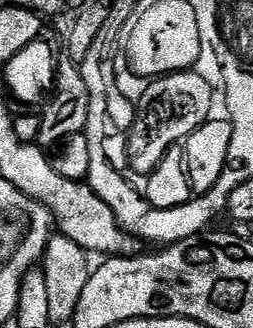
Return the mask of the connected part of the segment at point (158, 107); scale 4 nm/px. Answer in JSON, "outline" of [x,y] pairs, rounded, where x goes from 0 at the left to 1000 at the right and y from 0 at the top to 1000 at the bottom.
{"outline":[[[747,213],[747,216],[704,216],[688,226],[660,226],[640,229],[632,238],[605,241],[601,247],[589,247],[573,262],[581,262],[542,317],[538,305],[538,326],[534,326],[534,360],[530,375],[518,387],[518,393],[506,399],[498,421],[506,421],[502,433],[490,433],[490,494],[498,482],[498,494],[510,506],[510,512],[538,530],[561,530],[557,537],[585,537],[593,527],[605,524],[613,509],[636,494],[644,479],[652,479],[660,460],[672,454],[672,448],[708,442],[711,436],[723,436],[727,424],[747,418],[759,405],[771,402],[787,387],[798,387],[802,378],[834,363],[834,354],[842,351],[838,341],[838,268],[822,247],[810,244],[810,238],[783,226],[787,216],[775,213]]]}

